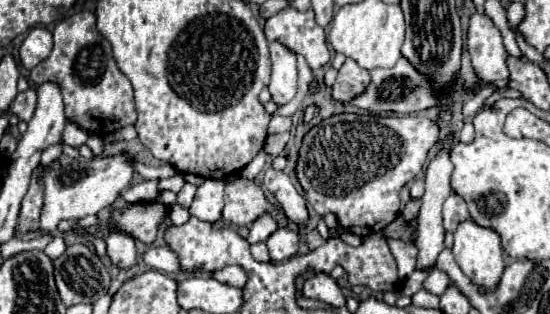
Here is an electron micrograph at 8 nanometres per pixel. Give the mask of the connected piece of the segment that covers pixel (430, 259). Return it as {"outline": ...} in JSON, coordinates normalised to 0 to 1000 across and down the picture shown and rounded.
{"outline":[[[804,471],[793,503],[778,522],[775,535],[775,611],[767,624],[767,656],[764,656],[764,682],[760,682],[760,726],[756,726],[756,790],[760,790],[760,828],[756,828],[756,854],[760,860],[778,860],[789,847],[796,809],[807,796],[807,720],[804,720],[804,650],[807,637],[822,618],[818,599],[818,561],[822,561],[822,516],[818,516],[818,478]]]}

